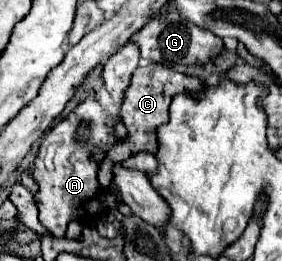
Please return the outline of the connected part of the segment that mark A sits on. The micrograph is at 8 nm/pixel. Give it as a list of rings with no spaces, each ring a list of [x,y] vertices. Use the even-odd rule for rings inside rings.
[[[88,97],[82,101],[66,119],[58,121],[44,137],[40,145],[38,159],[34,161],[34,171],[32,175],[36,177],[40,191],[36,197],[38,205],[38,219],[40,223],[54,235],[54,237],[64,237],[66,227],[72,219],[90,225],[98,221],[104,213],[110,209],[104,207],[104,195],[114,195],[116,197],[116,207],[122,203],[120,191],[116,191],[116,185],[110,183],[108,189],[102,189],[98,183],[98,167],[100,161],[92,157],[92,149],[104,149],[118,143],[118,137],[114,135],[114,125],[122,121],[120,115],[110,115],[104,111],[104,107],[94,99]]]

